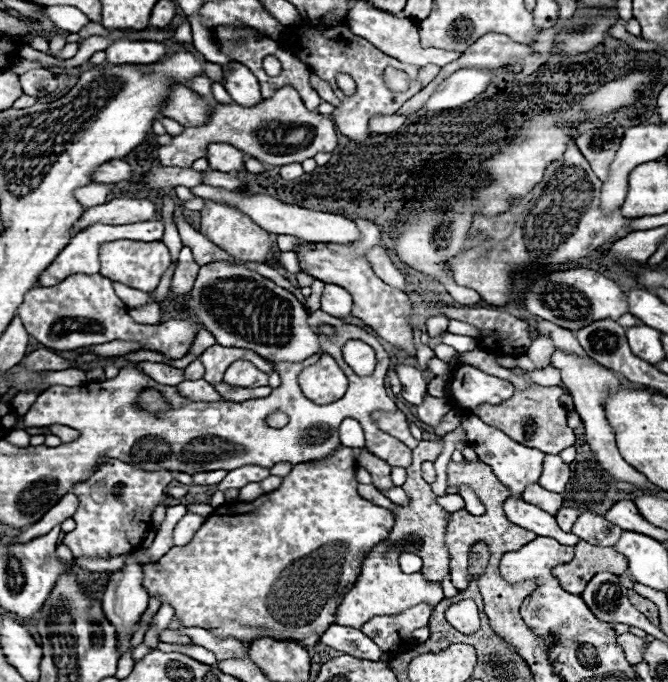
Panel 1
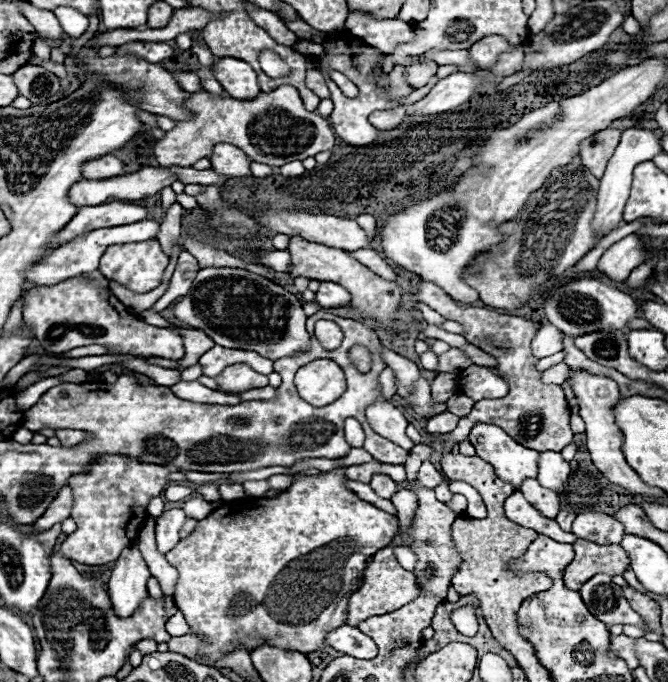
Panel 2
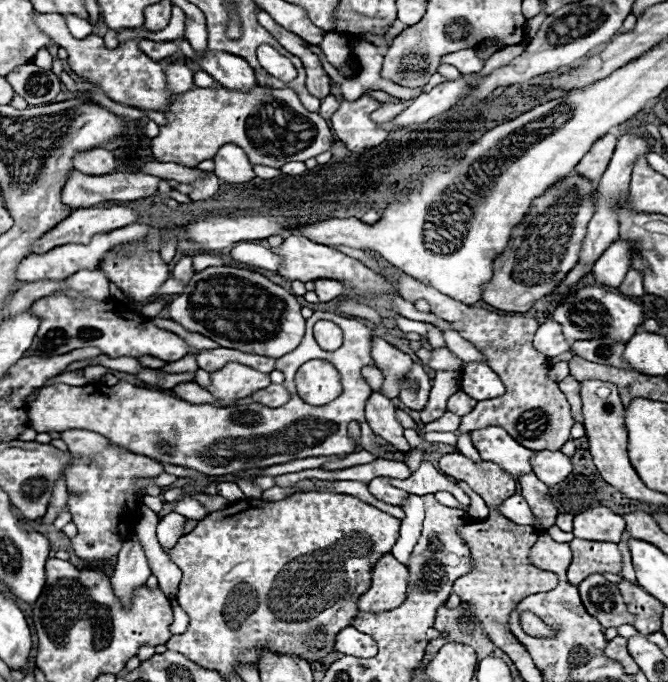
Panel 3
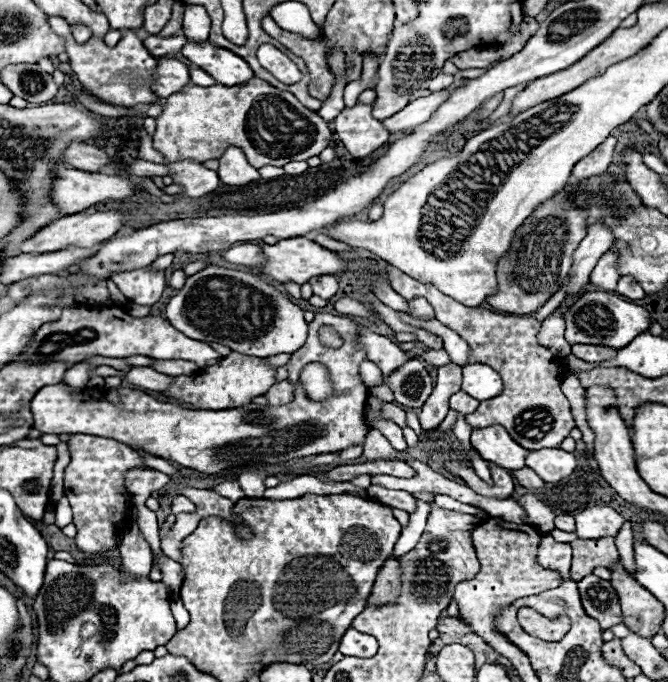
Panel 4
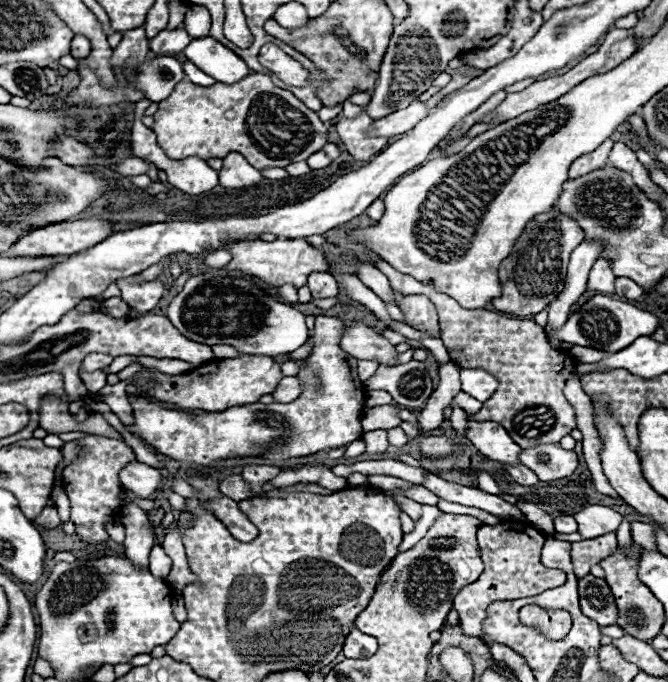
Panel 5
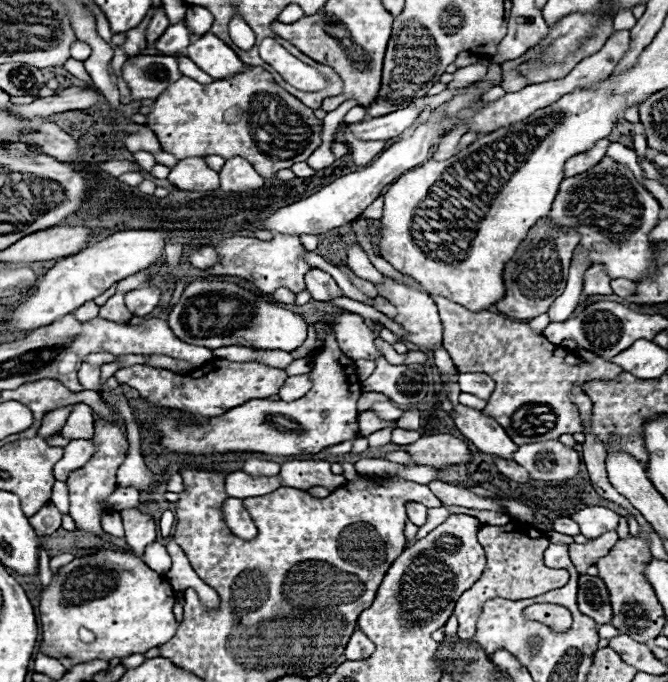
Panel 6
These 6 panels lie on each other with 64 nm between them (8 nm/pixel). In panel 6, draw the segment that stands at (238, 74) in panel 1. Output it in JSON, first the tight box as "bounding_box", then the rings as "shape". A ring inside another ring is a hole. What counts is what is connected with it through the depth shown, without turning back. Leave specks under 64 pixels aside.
{"bounding_box":[186,32,244,80],"shape":[[[206,32],[196,42],[192,42],[186,52],[186,56],[190,56],[190,60],[194,60],[214,80],[230,78],[244,70],[244,62],[236,56],[236,52],[212,32]]]}

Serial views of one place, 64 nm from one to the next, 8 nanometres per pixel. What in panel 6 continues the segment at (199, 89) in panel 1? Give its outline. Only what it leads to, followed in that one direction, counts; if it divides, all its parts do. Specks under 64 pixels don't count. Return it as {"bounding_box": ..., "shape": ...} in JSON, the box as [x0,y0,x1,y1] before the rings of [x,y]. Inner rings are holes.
{"bounding_box":[122,56,182,100],"shape":[[[134,56],[122,66],[122,78],[132,92],[132,100],[156,100],[182,74],[174,56]]]}

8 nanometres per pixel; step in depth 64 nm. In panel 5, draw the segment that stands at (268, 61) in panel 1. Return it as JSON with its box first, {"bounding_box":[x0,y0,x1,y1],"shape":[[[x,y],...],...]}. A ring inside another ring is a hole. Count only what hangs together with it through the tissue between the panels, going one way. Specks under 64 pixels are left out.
{"bounding_box":[258,42,311,86],"shape":[[[268,42],[260,48],[258,60],[262,66],[266,66],[272,74],[276,74],[282,82],[286,82],[290,86],[304,86],[304,84],[310,83],[311,73],[298,64],[294,58],[284,54],[272,42]]]}

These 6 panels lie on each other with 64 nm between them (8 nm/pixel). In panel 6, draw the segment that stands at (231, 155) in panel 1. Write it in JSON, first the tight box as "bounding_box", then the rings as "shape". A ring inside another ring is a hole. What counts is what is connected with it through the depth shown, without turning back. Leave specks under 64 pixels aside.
{"bounding_box":[220,156,264,192],"shape":[[[234,156],[226,160],[224,168],[220,170],[220,188],[224,192],[246,192],[258,190],[264,186],[264,178],[250,166],[248,160]]]}

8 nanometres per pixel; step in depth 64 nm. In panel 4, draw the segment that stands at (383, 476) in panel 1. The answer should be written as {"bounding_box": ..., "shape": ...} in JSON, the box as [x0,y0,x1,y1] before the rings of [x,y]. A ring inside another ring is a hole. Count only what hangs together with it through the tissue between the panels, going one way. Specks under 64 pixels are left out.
{"bounding_box":[368,484,416,512],"shape":[[[370,484],[368,488],[368,494],[372,498],[376,498],[378,502],[382,504],[388,504],[392,508],[402,508],[406,512],[414,512],[416,504],[414,504],[414,496],[410,492],[404,492],[404,490],[388,490],[384,486],[378,486],[378,484]]]}

